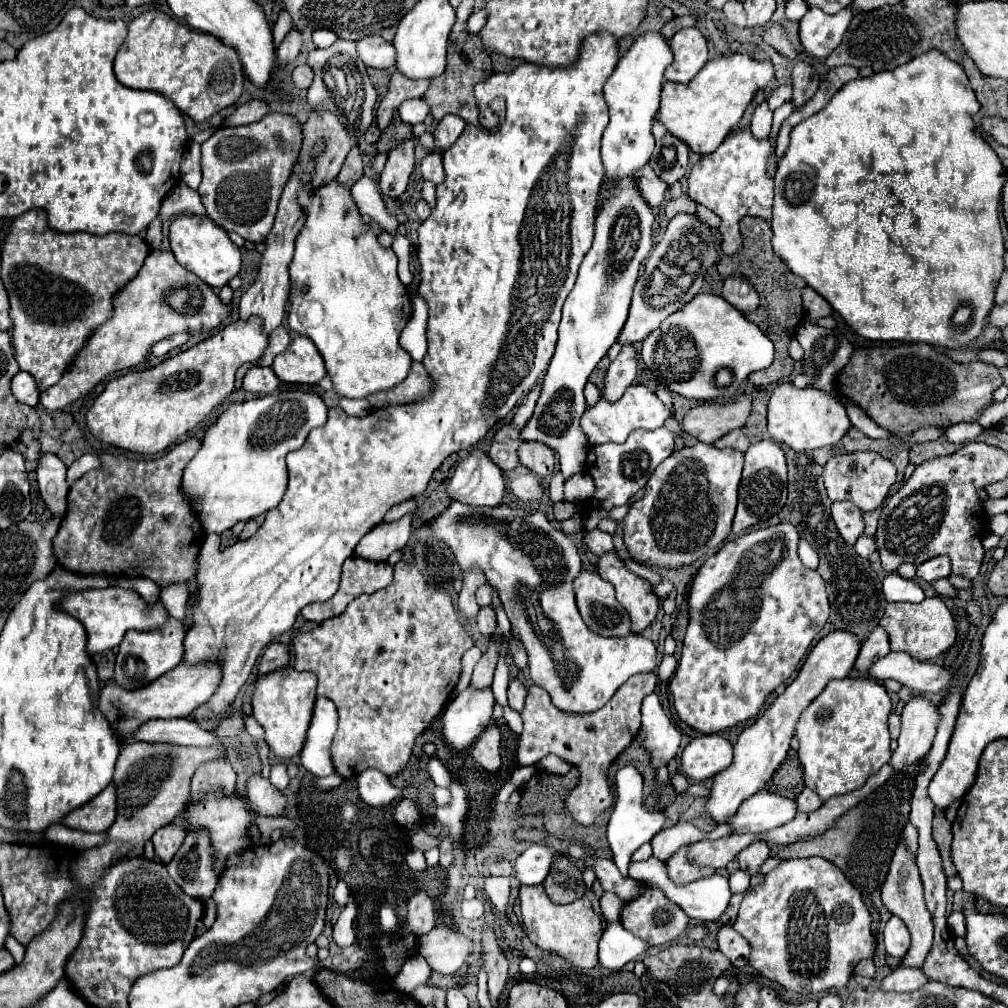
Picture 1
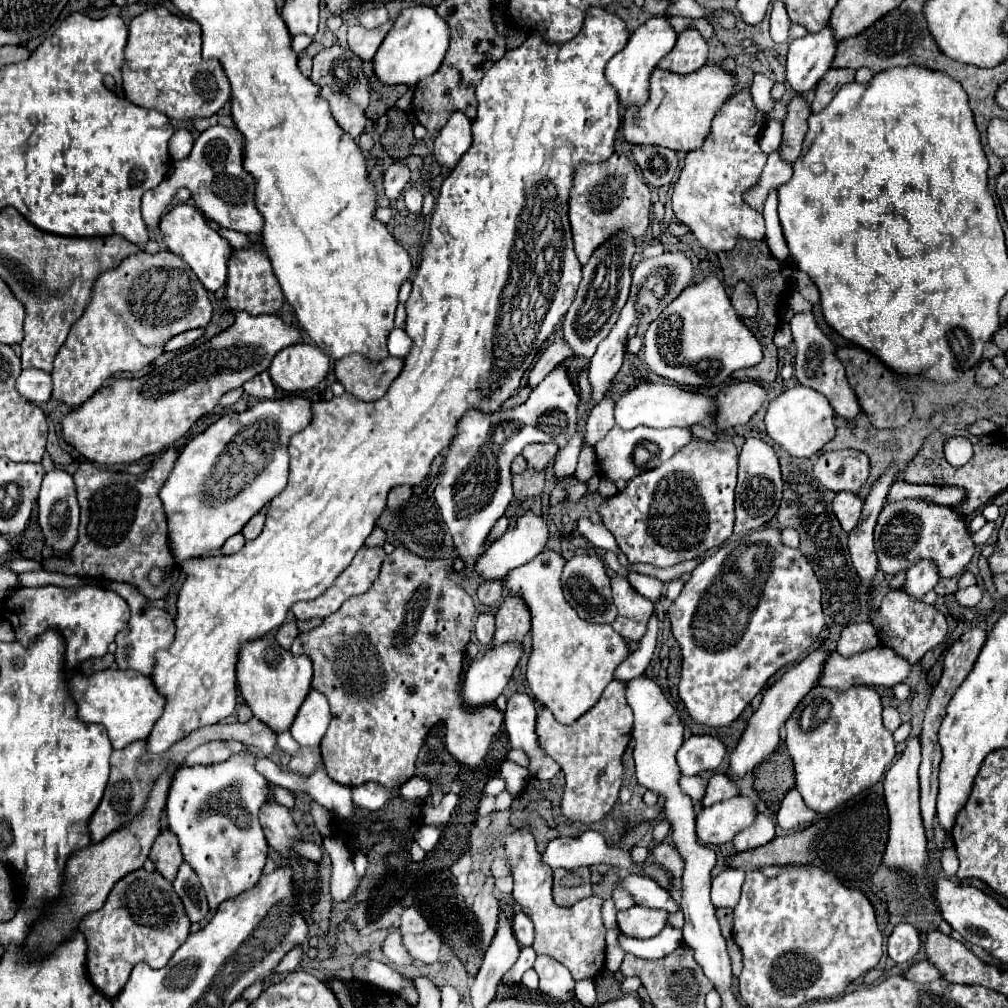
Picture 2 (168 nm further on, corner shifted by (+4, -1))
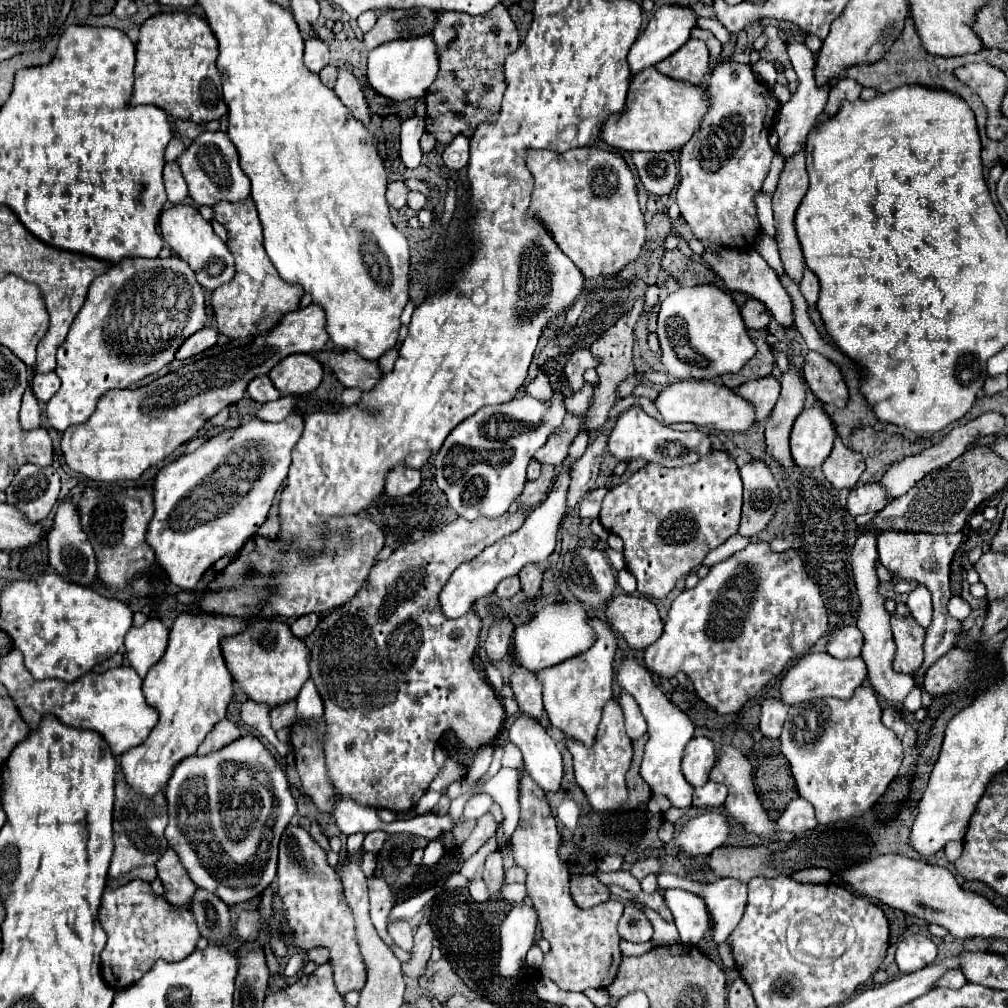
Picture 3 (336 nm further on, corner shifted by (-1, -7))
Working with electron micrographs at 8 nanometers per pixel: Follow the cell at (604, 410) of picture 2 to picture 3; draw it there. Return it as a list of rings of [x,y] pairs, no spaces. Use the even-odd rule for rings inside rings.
[[[598,434],[590,446],[586,448],[584,456],[574,464],[572,470],[572,484],[568,490],[568,512],[586,496],[586,492],[594,486],[598,478],[598,470],[602,464],[602,458],[608,448],[608,434]]]

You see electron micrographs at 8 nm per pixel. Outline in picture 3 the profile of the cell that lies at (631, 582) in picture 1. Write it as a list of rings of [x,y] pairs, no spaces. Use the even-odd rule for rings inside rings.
[[[634,594],[616,596],[606,608],[606,620],[616,632],[624,636],[626,644],[634,650],[646,650],[650,644],[654,644],[662,636],[662,626],[664,626],[656,604],[644,596],[634,596]]]

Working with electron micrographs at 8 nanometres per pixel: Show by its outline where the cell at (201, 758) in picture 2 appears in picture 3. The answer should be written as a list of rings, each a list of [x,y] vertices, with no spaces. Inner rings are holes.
[[[222,720],[222,724],[216,724],[216,728],[206,736],[206,740],[198,746],[198,752],[200,756],[206,756],[210,752],[216,752],[216,750],[222,750],[226,744],[232,744],[234,740],[240,738],[240,730],[234,722],[230,720]]]

